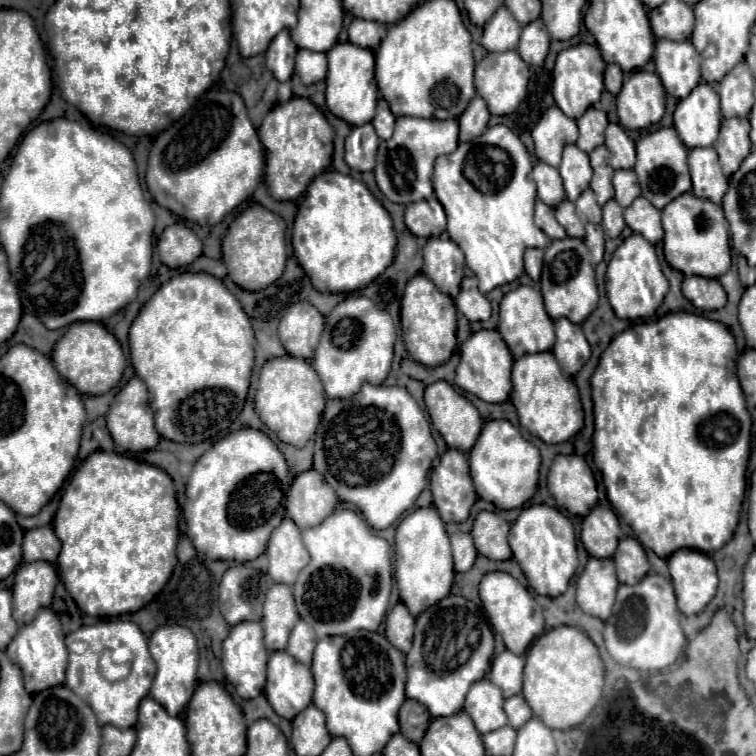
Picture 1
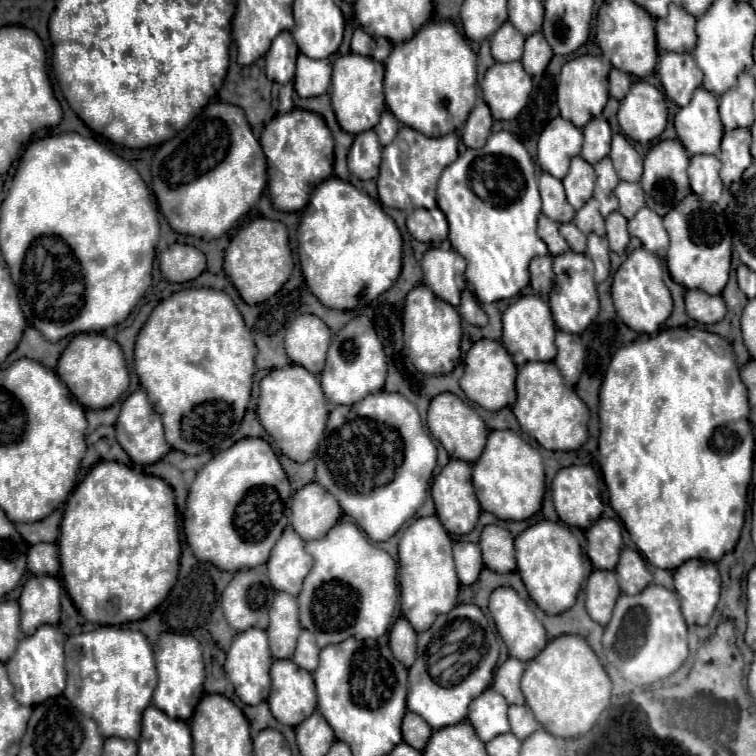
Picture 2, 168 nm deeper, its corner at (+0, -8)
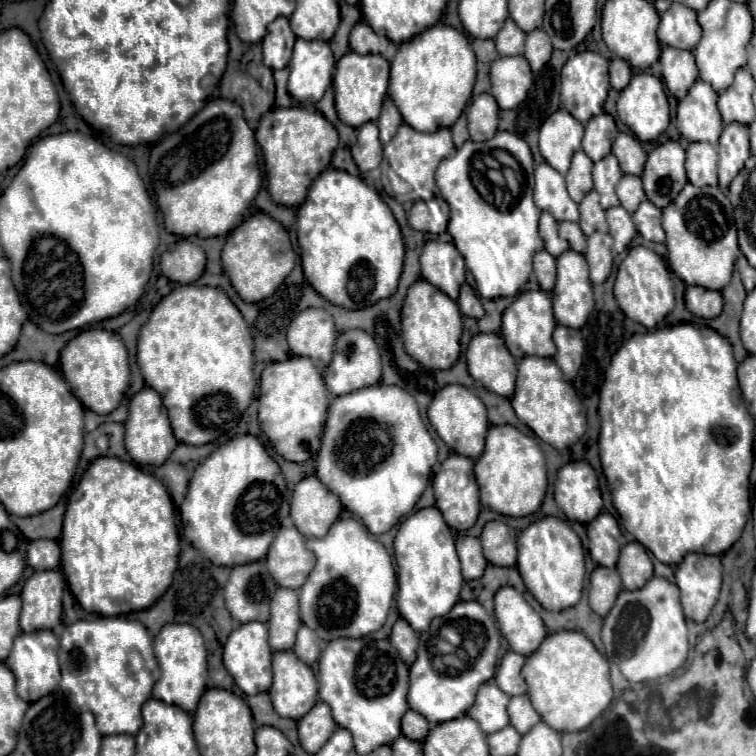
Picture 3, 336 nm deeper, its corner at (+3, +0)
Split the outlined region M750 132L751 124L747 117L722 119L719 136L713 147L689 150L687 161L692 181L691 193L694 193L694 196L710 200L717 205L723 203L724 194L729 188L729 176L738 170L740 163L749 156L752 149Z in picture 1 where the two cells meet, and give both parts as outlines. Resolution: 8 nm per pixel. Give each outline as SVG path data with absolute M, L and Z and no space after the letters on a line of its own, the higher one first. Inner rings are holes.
M735 116L721 120L719 136L713 147L726 177L732 176L749 156L752 149L750 132L751 124L747 117Z
M714 147L692 148L689 150L687 161L692 181L691 193L721 205L729 188L729 177L722 173Z

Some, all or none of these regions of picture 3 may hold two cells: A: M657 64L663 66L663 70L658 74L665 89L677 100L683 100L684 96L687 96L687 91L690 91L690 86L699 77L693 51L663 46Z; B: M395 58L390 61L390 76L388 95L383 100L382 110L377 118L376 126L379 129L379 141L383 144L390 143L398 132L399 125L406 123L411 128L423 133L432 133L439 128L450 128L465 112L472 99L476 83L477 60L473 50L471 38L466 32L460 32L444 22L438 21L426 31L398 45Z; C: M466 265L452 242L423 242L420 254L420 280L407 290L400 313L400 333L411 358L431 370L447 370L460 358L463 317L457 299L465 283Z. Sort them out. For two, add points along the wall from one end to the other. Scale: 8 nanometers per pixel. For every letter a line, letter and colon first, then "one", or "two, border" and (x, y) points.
A: one
B: two, border (387, 96), (398, 109), (404, 122)
C: two, border (421, 278), (435, 285), (455, 301)

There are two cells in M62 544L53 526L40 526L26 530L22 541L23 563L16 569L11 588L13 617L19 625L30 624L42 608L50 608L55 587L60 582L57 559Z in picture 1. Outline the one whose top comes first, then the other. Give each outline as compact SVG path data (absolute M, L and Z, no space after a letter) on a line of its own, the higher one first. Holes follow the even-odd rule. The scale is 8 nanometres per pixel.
M40 526L26 530L22 541L23 563L50 561L57 563L62 544L53 526Z
M31 561L21 563L14 575L14 586L11 588L13 617L19 625L30 624L42 608L50 608L55 587L60 582L56 564L50 561Z

